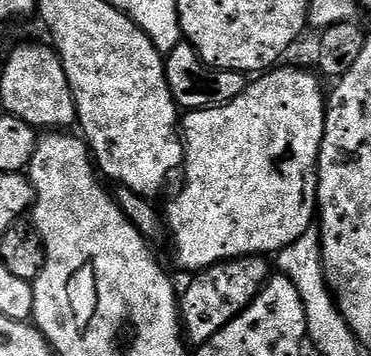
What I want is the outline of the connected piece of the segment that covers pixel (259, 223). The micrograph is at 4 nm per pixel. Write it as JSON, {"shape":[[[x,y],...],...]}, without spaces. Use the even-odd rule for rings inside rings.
{"shape":[[[276,66],[274,69],[260,74],[256,81],[248,82],[247,87],[231,103],[220,107],[210,107],[204,111],[189,111],[181,119],[181,142],[185,152],[185,162],[181,168],[181,176],[187,184],[183,187],[180,195],[175,195],[165,207],[165,227],[169,232],[169,239],[175,242],[175,263],[184,267],[190,273],[204,271],[206,267],[212,267],[223,263],[227,259],[242,259],[245,255],[270,256],[285,249],[285,245],[293,245],[301,233],[312,230],[317,219],[317,181],[319,180],[319,150],[323,140],[325,129],[325,117],[327,108],[325,106],[325,91],[319,88],[320,80],[314,74],[302,71],[299,67]]]}

